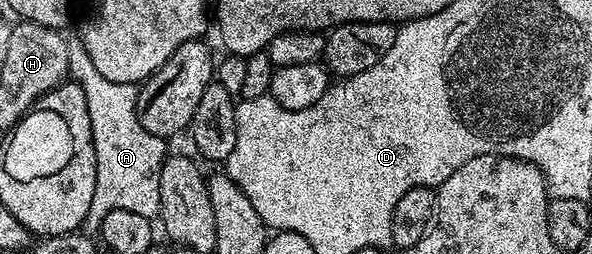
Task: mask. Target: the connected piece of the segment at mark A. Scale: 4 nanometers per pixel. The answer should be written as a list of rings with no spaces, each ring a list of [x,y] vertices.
[[[71,38],[67,49],[70,67],[68,75],[80,85],[80,89],[84,89],[84,101],[88,101],[88,121],[92,121],[92,145],[96,149],[96,193],[86,214],[85,230],[97,232],[104,217],[108,217],[108,213],[114,209],[128,209],[131,213],[140,213],[140,217],[153,220],[160,212],[160,169],[168,154],[167,140],[161,135],[148,133],[148,129],[140,125],[138,87],[135,84],[108,81],[108,77],[104,77],[96,70],[96,65],[92,65],[92,57],[88,57],[81,38]]]

